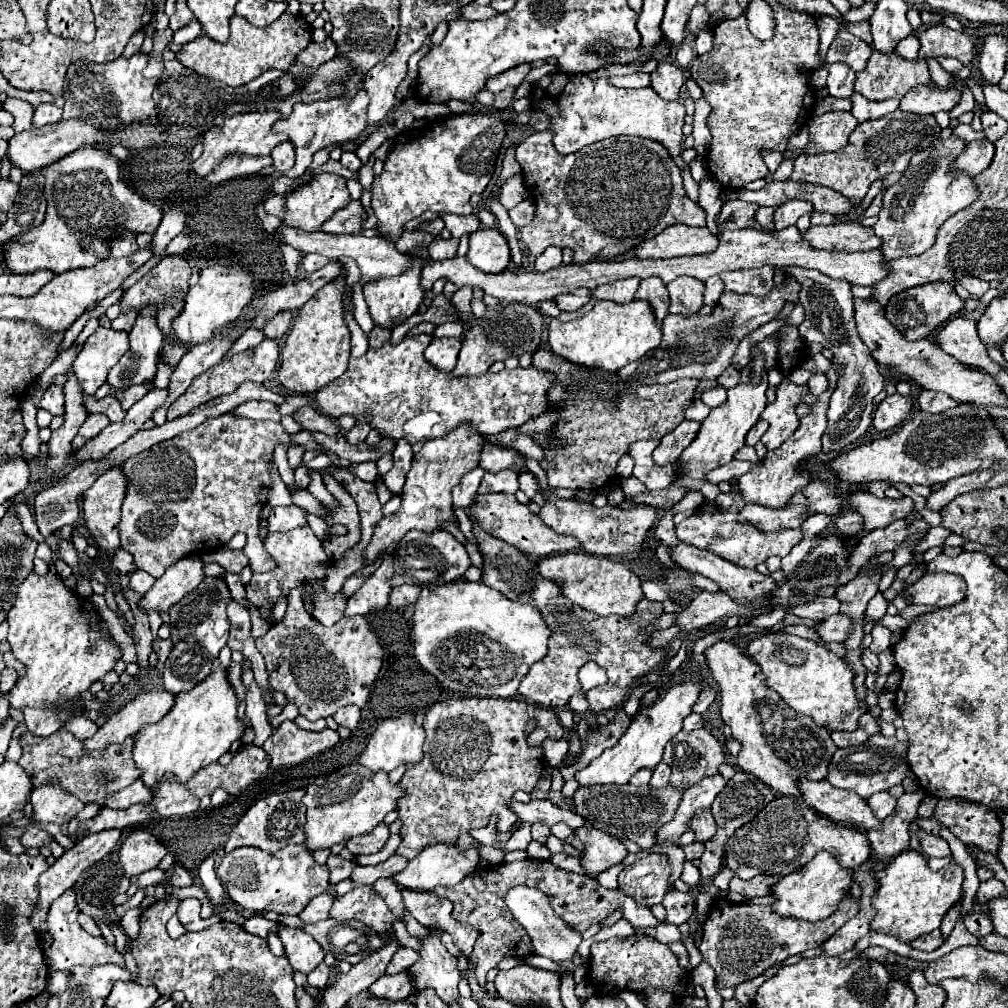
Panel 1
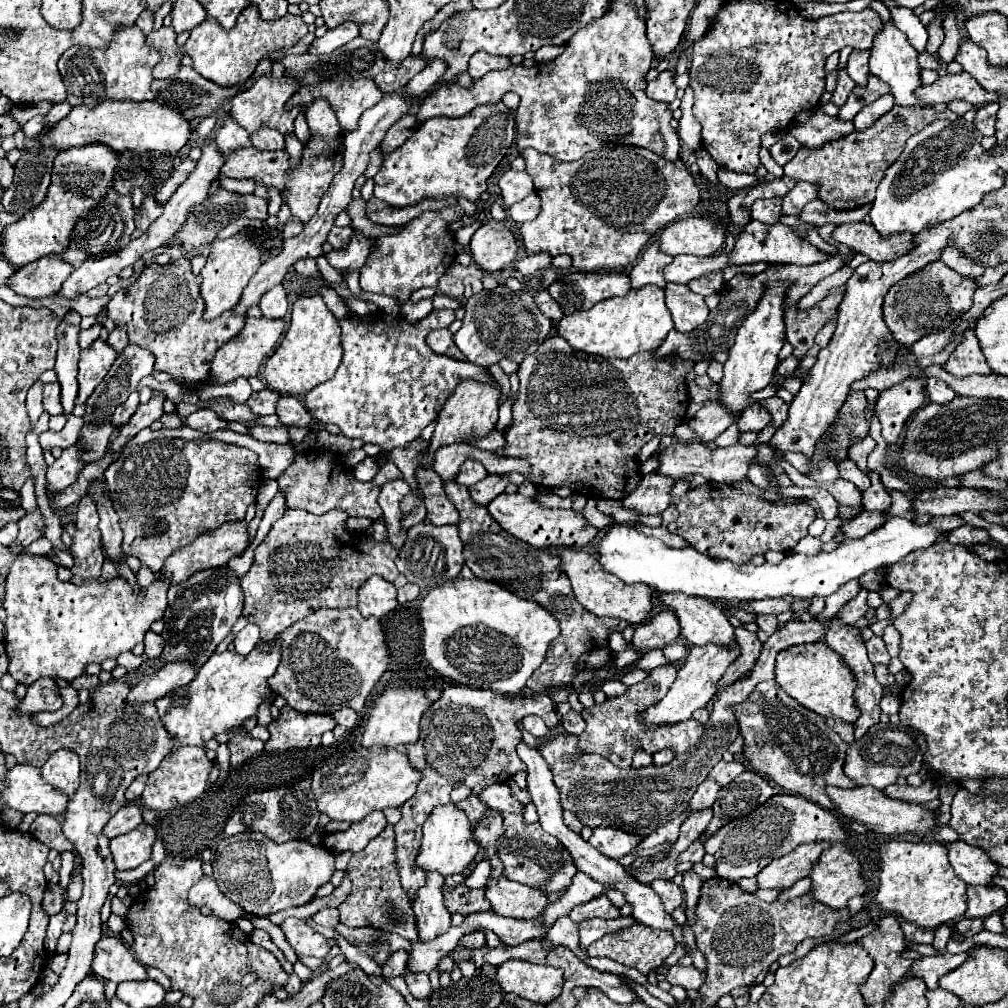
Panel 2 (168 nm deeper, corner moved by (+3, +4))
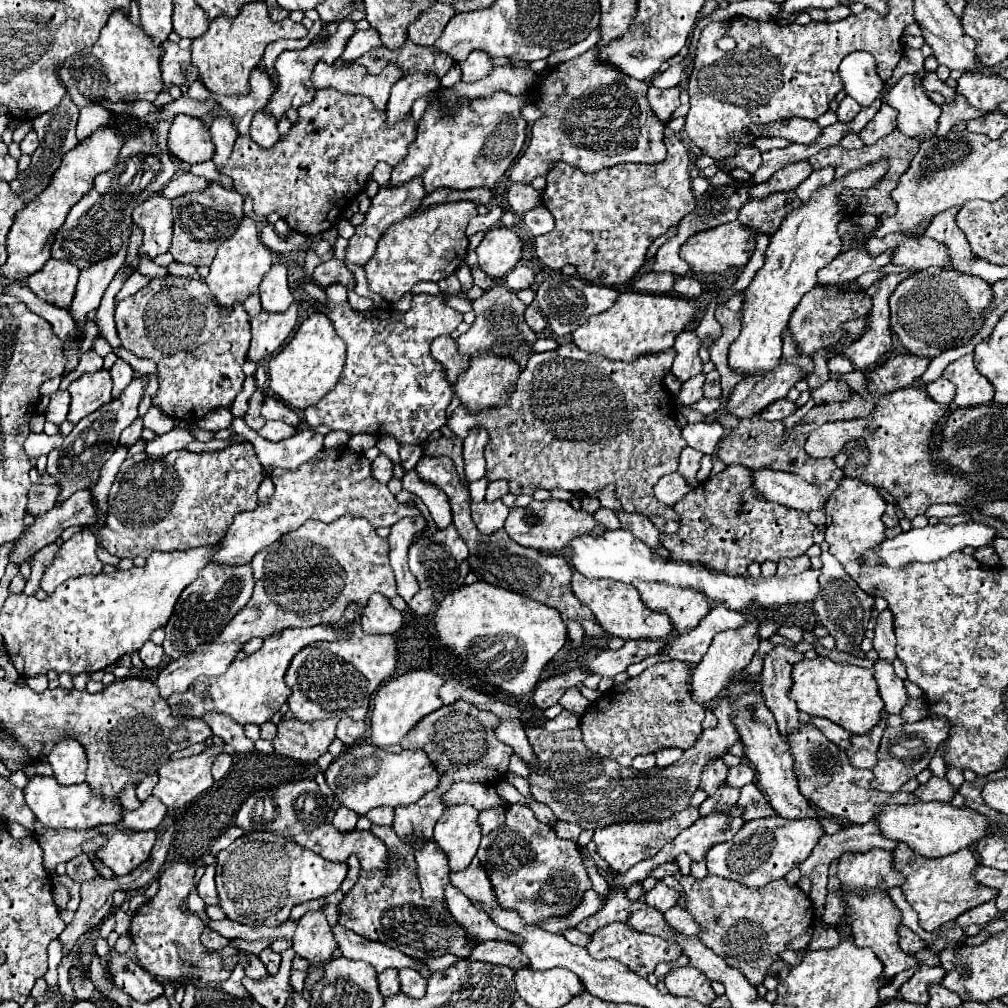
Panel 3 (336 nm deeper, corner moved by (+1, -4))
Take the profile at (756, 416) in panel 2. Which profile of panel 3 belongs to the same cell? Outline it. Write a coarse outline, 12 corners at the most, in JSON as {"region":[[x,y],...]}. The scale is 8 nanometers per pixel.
{"region":[[787,398],[763,408],[763,420],[783,420],[797,410]]}

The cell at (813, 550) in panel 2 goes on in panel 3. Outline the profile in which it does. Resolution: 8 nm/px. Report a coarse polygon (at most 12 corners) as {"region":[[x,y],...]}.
{"region":[[807,556],[777,562],[775,576],[793,576],[809,568]]}

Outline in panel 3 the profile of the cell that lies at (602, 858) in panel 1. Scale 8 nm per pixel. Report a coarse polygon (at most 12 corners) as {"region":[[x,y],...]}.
{"region":[[687,806],[661,820],[595,830],[597,854],[617,872],[653,858],[699,818]]}

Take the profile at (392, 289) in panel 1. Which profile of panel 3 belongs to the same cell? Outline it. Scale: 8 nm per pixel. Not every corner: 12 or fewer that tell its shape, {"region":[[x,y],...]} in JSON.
{"region":[[479,202],[413,212],[365,262],[369,290],[397,302],[467,256]]}

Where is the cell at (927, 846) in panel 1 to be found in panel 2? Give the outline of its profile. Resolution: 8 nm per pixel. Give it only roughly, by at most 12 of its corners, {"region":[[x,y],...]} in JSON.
{"region":[[947,842],[947,858],[967,884],[991,884],[997,866],[965,842]]}

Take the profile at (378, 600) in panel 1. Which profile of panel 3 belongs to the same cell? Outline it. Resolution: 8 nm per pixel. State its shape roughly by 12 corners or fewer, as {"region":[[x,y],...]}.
{"region":[[373,594],[363,608],[367,634],[395,634],[403,614],[389,598]]}

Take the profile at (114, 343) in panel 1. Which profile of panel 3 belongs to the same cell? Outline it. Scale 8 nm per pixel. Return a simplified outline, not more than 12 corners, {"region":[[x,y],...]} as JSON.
{"region":[[107,370],[87,372],[69,386],[67,420],[77,424],[113,400]]}

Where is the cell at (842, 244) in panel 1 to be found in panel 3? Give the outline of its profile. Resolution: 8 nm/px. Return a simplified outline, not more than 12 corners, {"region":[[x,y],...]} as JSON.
{"region":[[871,236],[871,256],[893,250],[893,264],[911,272],[949,268],[947,248],[927,236]]}

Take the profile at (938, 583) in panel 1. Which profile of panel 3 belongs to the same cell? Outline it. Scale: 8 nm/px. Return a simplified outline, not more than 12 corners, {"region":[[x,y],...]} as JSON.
{"region":[[879,612],[873,648],[881,660],[893,662],[893,614]]}

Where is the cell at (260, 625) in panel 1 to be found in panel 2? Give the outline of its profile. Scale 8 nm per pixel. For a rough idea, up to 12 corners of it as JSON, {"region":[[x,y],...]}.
{"region":[[247,624],[233,640],[247,656],[259,642],[259,626]]}

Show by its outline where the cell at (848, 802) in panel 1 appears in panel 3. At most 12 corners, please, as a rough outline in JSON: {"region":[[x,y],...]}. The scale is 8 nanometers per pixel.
{"region":[[949,802],[885,806],[887,838],[941,858],[989,836],[989,820]]}

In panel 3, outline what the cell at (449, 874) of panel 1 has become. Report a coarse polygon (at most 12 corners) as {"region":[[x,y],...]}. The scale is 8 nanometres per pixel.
{"region":[[447,806],[435,842],[453,872],[467,868],[481,840],[479,812]]}

